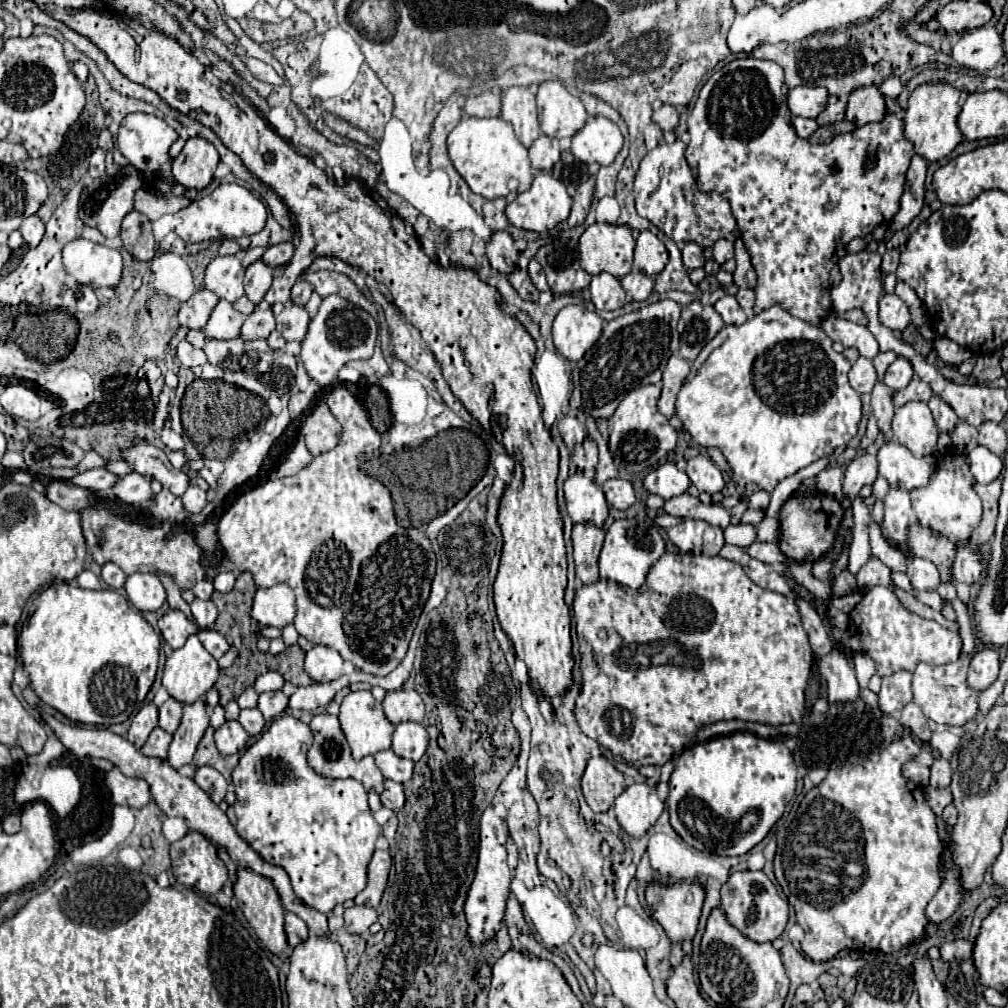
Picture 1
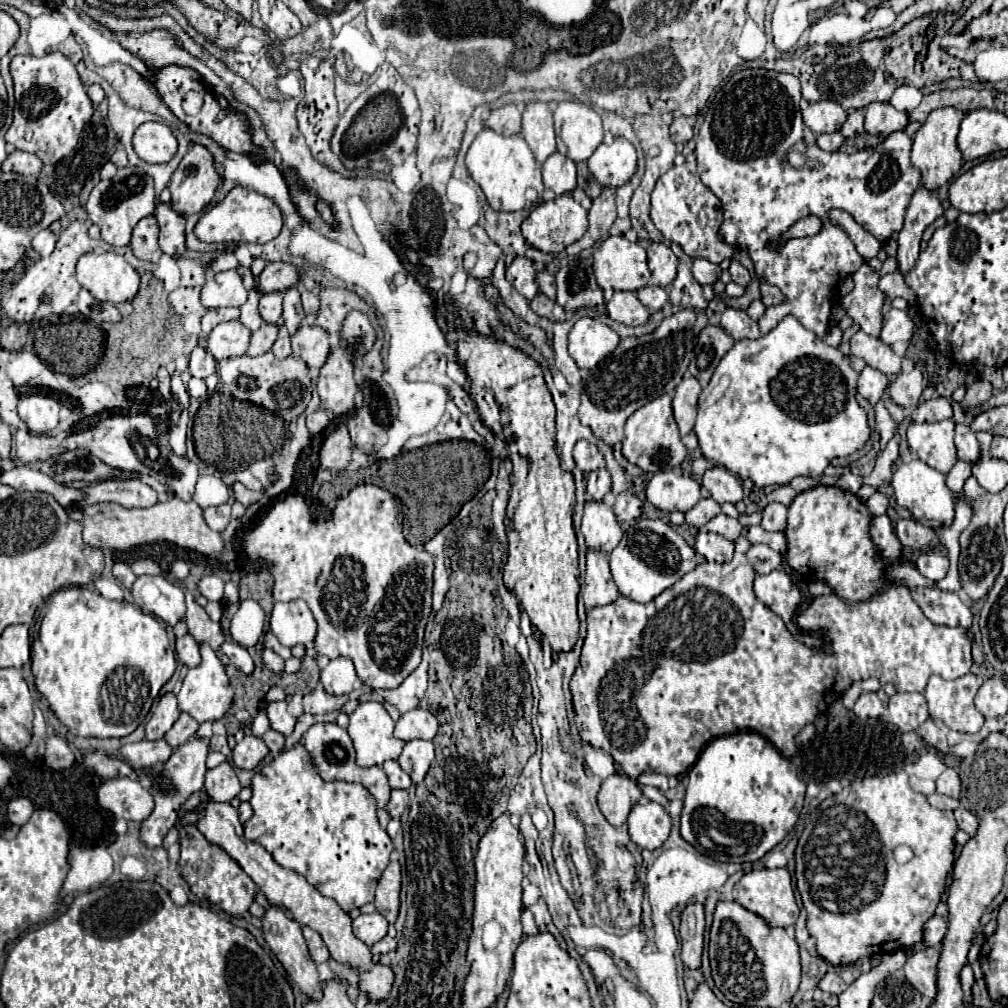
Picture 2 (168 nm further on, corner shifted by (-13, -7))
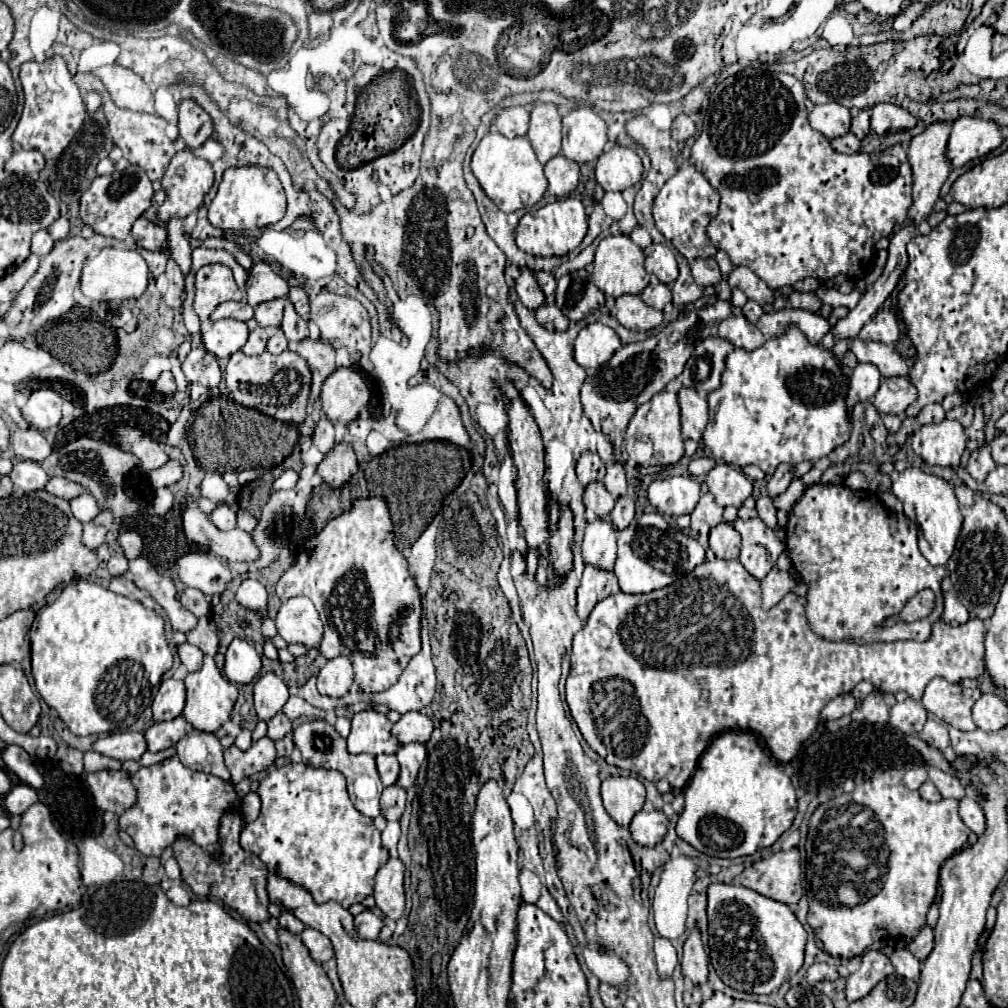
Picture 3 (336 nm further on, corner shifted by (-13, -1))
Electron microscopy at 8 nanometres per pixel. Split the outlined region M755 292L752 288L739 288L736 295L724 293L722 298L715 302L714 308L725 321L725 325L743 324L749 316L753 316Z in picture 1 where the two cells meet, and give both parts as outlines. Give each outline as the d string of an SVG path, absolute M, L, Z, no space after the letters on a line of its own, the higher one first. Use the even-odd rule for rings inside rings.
M739 288L736 292L737 302L740 304L740 308L743 308L746 316L753 316L754 304L755 304L755 292L752 288Z
M724 293L724 296L715 302L714 308L725 321L725 325L740 325L743 324L743 321L747 321L748 316L743 308L740 308L736 295Z

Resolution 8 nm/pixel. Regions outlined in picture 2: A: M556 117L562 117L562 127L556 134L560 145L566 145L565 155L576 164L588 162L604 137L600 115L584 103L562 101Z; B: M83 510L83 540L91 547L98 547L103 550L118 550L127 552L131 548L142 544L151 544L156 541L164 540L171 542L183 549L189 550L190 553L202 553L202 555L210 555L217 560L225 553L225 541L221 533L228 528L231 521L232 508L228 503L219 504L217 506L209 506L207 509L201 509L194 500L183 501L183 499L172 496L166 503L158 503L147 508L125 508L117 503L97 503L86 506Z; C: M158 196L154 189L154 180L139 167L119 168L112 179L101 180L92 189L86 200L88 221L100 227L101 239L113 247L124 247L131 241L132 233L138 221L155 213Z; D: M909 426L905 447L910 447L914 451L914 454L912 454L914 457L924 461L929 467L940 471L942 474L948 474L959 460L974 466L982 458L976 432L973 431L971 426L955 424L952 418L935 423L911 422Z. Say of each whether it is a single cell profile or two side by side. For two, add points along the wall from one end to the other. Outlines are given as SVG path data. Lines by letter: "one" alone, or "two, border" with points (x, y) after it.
A: one
B: two, border (203, 509), (202, 515), (205, 522), (212, 529), (220, 533)
C: one
D: two, border (955, 424), (953, 440), (956, 447), (956, 456), (959, 459)

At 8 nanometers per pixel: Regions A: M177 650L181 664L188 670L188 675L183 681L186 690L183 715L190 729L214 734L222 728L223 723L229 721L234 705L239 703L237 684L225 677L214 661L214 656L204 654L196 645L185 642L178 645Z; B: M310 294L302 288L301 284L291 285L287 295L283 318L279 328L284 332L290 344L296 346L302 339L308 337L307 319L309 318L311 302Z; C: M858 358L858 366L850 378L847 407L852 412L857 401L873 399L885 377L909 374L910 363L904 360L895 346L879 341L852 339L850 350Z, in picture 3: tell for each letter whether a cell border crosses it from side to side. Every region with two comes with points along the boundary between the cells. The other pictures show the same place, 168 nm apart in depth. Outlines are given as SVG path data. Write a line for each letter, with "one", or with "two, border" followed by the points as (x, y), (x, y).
A: two, border (205, 654), (202, 657), (200, 667), (188, 672)
B: two, border (287, 298), (295, 310), (306, 319)
C: two, border (858, 362), (871, 362), (883, 377)

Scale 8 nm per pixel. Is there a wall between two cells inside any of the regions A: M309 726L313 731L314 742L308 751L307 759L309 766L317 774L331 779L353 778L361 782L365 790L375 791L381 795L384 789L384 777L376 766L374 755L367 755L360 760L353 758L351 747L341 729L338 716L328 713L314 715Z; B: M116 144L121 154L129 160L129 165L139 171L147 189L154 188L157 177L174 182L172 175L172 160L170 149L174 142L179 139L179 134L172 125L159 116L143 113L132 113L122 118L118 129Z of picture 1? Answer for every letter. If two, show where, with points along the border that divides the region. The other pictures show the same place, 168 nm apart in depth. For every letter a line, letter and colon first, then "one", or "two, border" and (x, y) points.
A: one
B: one

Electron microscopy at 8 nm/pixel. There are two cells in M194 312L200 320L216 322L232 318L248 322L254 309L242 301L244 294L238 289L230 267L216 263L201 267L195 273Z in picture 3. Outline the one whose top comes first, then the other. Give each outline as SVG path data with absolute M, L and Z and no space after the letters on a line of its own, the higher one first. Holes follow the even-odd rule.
M216 263L201 267L195 273L194 312L200 320L210 318L214 308L224 301L242 301L244 294L238 289L230 267Z
M224 301L214 308L209 320L216 322L220 319L232 318L237 321L248 322L254 317L254 309L246 301Z

